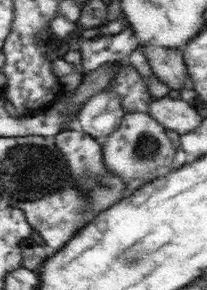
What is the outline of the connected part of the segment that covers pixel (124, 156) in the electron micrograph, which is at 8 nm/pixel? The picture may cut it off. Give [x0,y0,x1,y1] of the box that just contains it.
[102,112,178,184]

